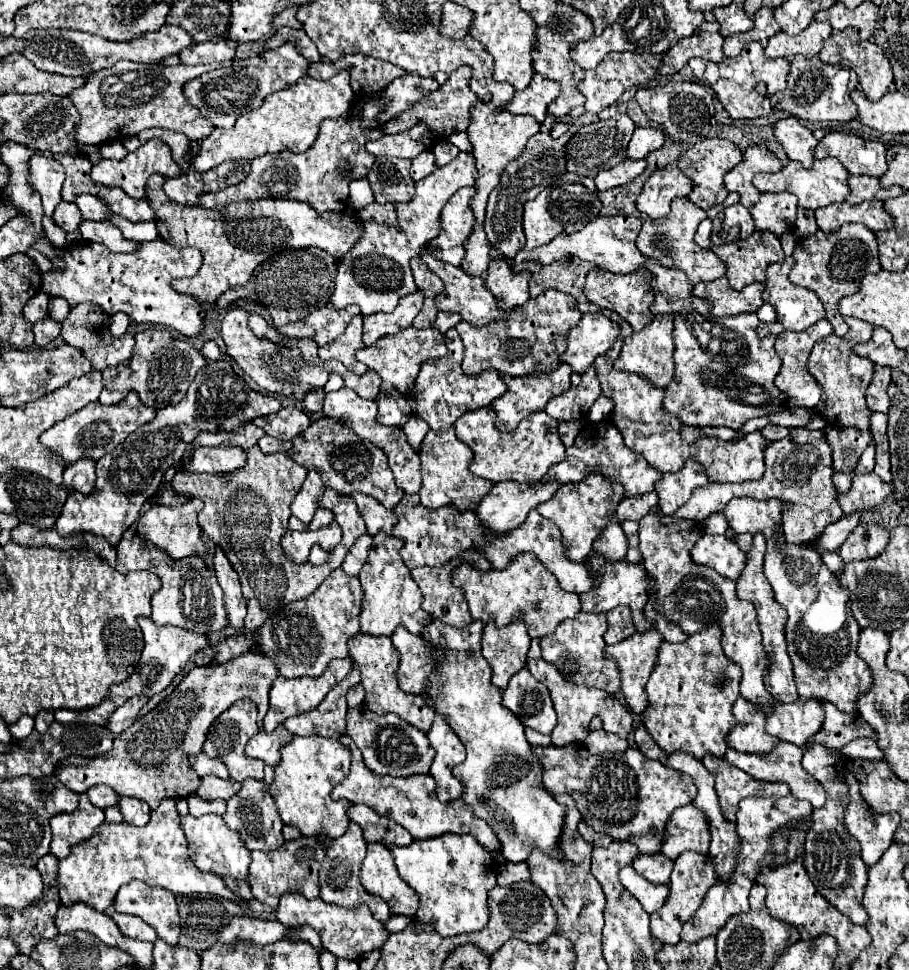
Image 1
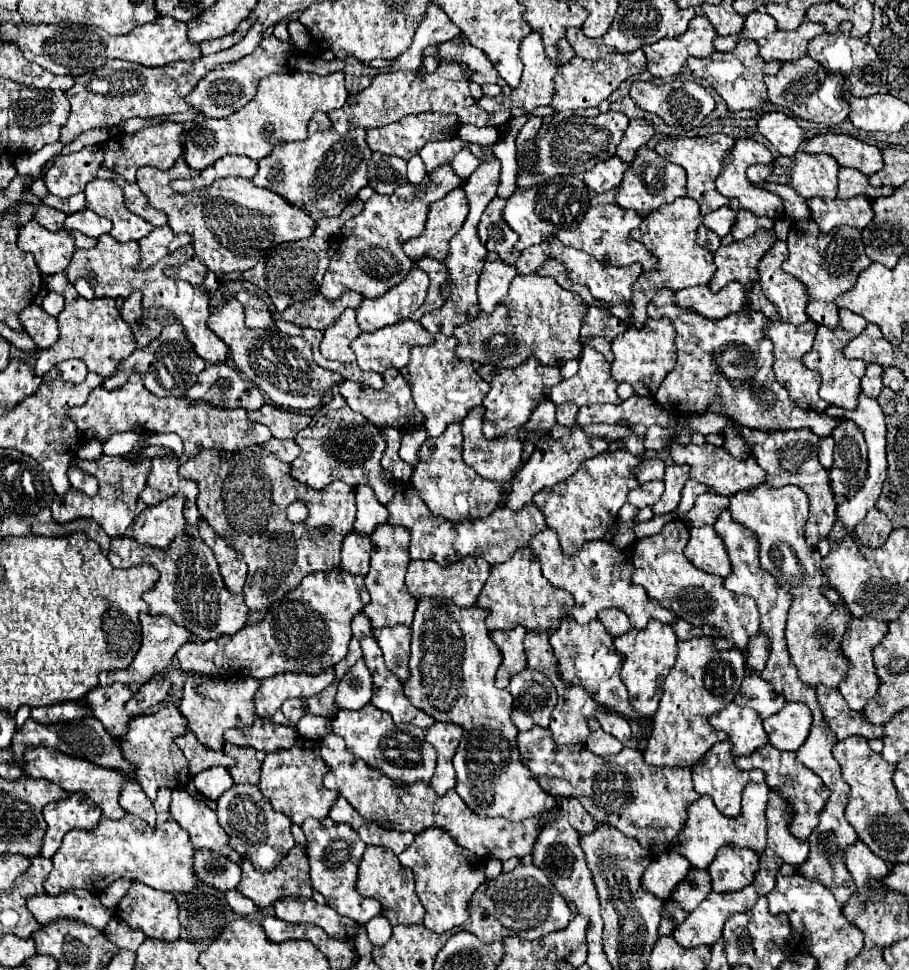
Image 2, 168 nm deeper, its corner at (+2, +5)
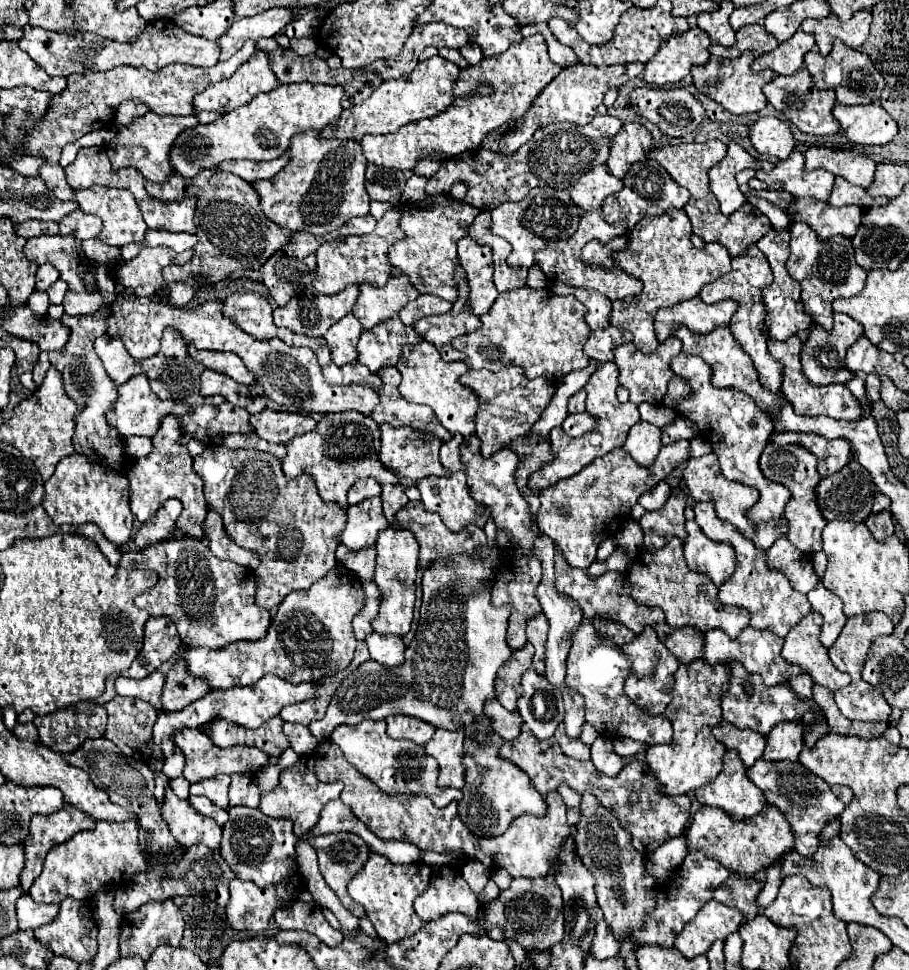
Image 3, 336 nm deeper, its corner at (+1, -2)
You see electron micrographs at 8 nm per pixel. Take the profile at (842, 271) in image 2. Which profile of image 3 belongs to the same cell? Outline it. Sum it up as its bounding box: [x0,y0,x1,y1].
[786,222,868,330]

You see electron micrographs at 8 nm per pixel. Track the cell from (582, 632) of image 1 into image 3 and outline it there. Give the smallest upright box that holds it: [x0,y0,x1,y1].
[566,622,672,744]

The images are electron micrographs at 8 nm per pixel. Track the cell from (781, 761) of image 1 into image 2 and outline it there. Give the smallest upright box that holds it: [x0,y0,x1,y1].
[735,743,829,841]

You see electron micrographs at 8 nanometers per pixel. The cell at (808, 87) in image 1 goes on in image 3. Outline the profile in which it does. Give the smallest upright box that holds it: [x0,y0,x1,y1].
[764,68,840,136]

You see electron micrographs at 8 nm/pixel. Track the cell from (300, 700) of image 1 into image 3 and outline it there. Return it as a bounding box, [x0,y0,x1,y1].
[152,676,316,779]

